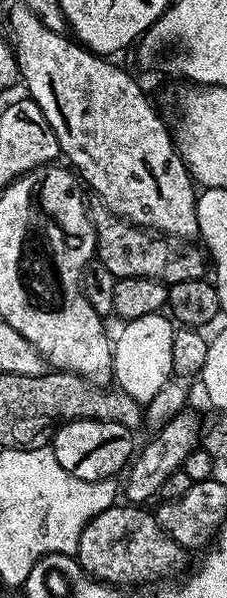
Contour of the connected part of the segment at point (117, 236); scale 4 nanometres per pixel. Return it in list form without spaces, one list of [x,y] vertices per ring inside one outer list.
[[[98,206],[91,211],[91,225],[94,229],[97,261],[104,264],[108,272],[112,272],[114,278],[156,278],[167,284],[190,279],[201,279],[208,270],[208,258],[201,249],[190,246],[185,250],[185,245],[171,240],[166,236],[159,236],[149,229],[135,226],[133,222],[122,219],[117,214],[111,213],[103,206]]]

